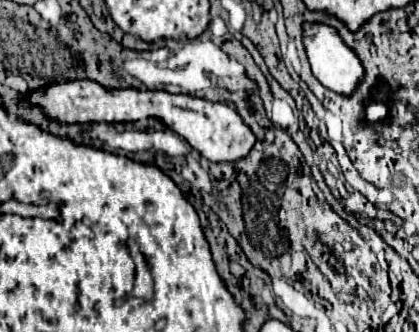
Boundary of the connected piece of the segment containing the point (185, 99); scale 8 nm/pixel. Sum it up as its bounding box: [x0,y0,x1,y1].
[23,80,255,162]

